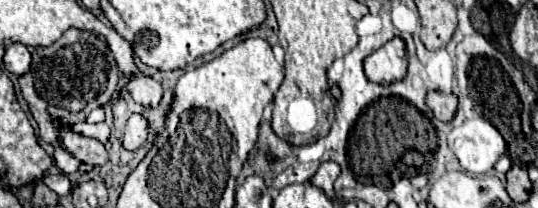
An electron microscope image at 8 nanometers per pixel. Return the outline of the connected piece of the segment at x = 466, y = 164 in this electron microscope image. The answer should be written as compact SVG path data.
M482 117L466 119L448 135L448 147L458 157L460 165L474 175L488 173L496 159L506 153L504 137Z

